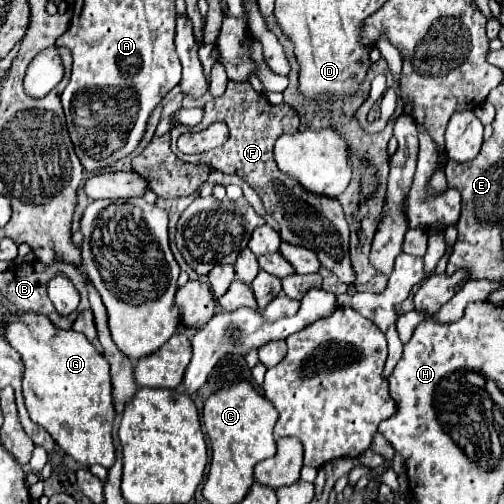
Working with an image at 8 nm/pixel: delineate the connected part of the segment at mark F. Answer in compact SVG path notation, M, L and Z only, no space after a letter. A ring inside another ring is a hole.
M229 83L227 91L205 103L203 107L203 121L195 127L175 127L171 131L171 149L173 153L185 161L185 163L207 163L215 171L239 175L243 181L247 181L257 195L261 197L267 213L279 223L281 239L291 245L301 245L319 257L321 265L335 273L339 281L351 285L355 281L355 271L351 267L349 259L349 227L343 215L343 209L337 199L319 197L313 193L307 193L299 187L295 179L285 175L277 169L273 161L273 145L283 133L295 133L299 129L299 115L293 107L287 103L271 105L265 95L259 95L249 83ZM215 121L223 121L229 127L229 141L201 154L187 155L177 149L175 141L181 133L187 131L201 131L205 125L211 125Z

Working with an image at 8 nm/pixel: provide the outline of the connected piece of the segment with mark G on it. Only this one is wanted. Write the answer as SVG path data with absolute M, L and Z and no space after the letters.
M17 313L7 315L3 323L5 323L5 339L11 343L13 349L17 349L25 367L21 381L29 417L35 423L39 423L55 439L55 443L83 467L103 465L109 469L115 463L115 447L111 437L115 409L111 397L109 363L105 361L105 357L87 341L87 337L83 337L83 333L63 331L55 327L49 321L49 317L37 313Z

